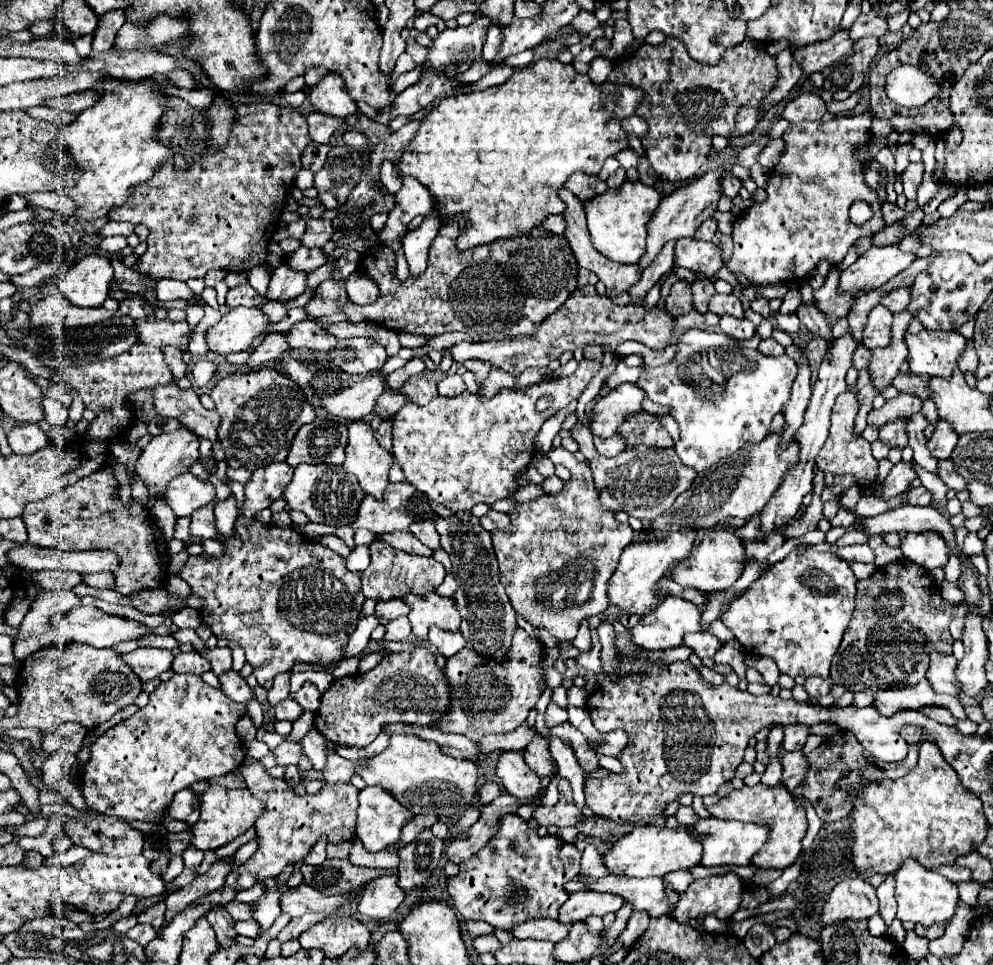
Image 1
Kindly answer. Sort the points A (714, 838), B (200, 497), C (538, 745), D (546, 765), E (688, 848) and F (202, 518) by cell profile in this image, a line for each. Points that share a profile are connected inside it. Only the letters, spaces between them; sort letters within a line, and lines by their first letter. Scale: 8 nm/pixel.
A
B
C D
E
F

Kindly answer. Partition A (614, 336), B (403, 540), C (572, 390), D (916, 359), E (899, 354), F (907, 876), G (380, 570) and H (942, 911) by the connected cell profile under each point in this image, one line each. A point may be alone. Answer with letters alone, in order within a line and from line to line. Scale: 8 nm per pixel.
A
B
C
D
E
F H
G

